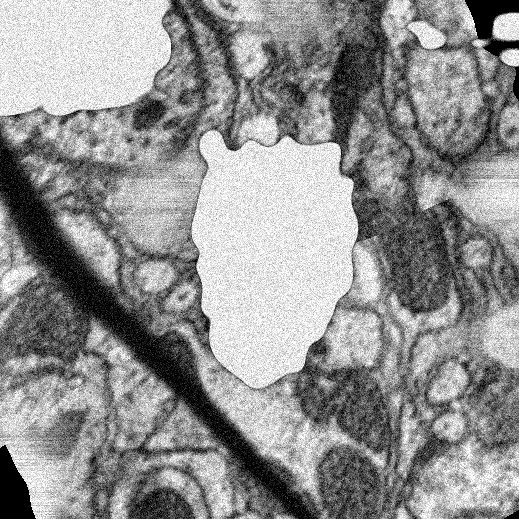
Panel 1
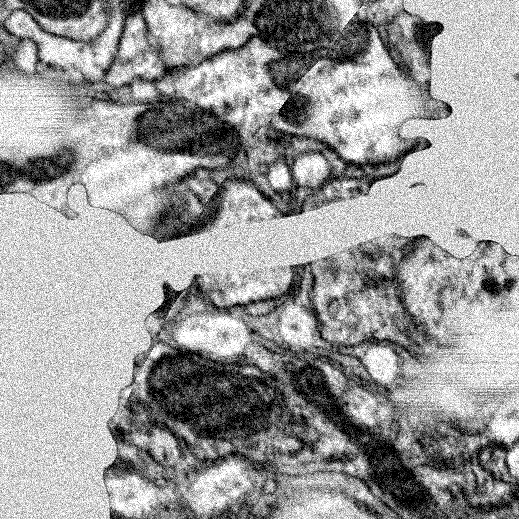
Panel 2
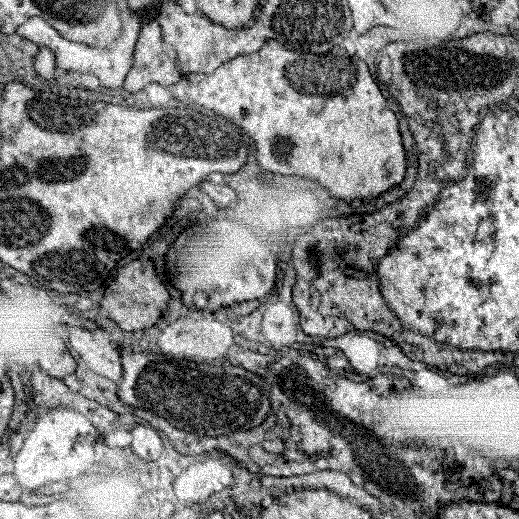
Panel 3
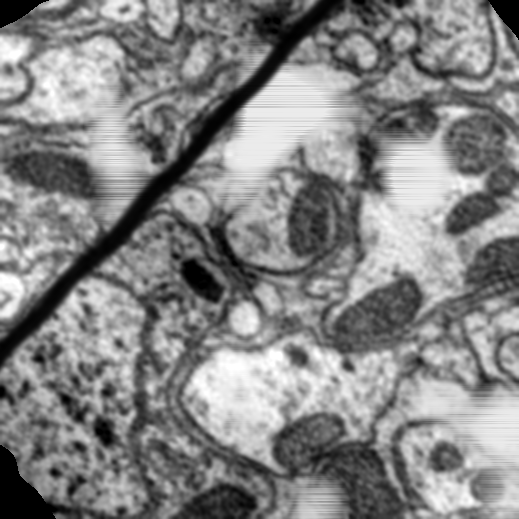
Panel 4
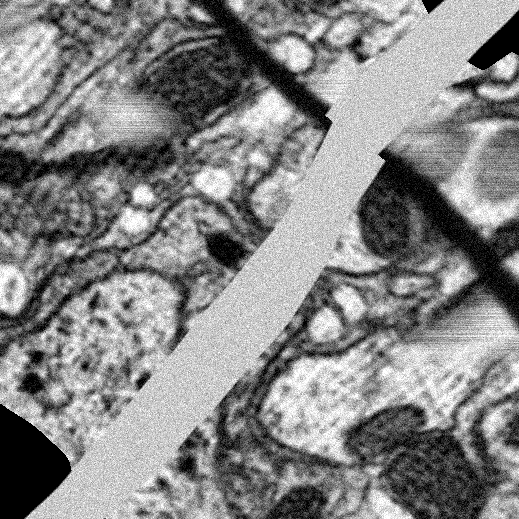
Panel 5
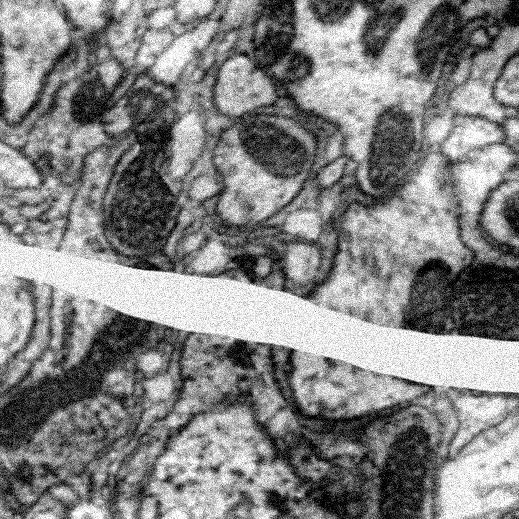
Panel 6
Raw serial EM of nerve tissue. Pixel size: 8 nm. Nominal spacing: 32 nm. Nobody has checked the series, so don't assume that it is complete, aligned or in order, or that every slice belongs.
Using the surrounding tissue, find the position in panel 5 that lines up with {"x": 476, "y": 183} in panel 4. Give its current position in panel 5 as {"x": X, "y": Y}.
{"x": 506, "y": 212}

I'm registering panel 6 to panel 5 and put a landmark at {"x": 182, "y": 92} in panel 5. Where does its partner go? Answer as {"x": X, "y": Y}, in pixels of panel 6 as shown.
{"x": 148, "y": 194}

